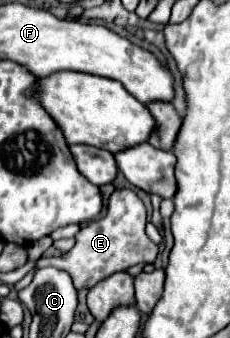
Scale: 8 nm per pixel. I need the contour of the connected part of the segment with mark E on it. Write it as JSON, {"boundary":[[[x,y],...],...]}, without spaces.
{"boundary":[[[115,190],[107,204],[107,216],[83,226],[75,236],[77,244],[71,248],[71,252],[65,252],[57,258],[41,258],[37,262],[37,268],[55,266],[59,270],[65,270],[73,276],[75,288],[81,290],[81,288],[91,288],[99,280],[115,272],[123,272],[135,264],[155,262],[159,254],[159,246],[153,244],[145,234],[145,216],[147,210],[133,190]]]}

